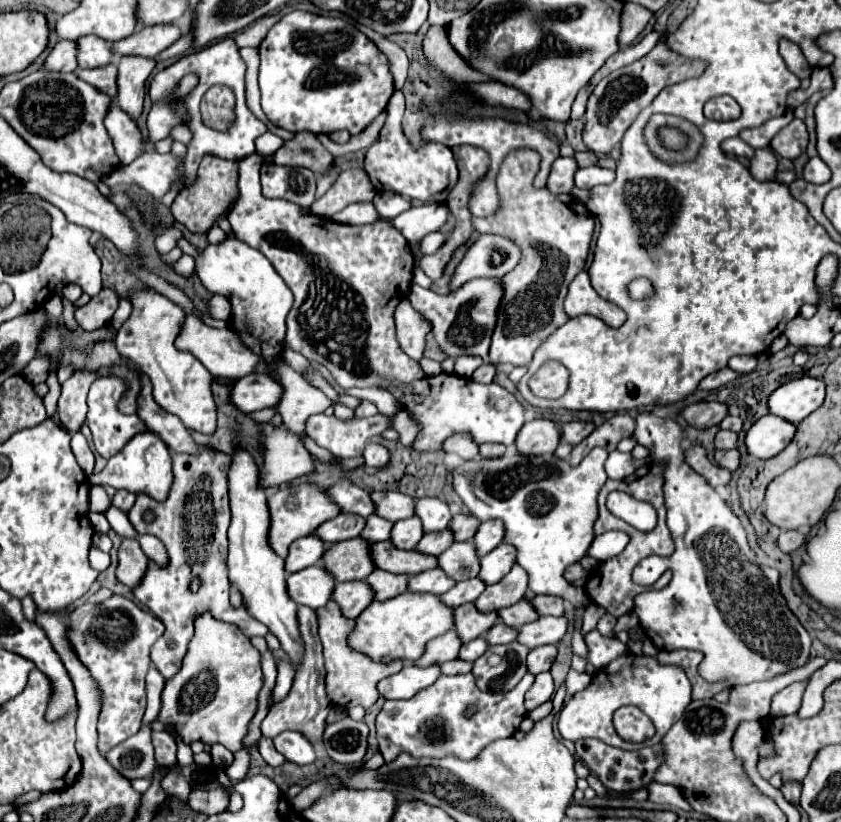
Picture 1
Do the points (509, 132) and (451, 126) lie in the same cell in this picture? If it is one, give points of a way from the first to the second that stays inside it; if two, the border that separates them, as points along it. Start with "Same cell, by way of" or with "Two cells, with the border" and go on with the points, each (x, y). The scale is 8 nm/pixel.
Same cell, by way of (498, 125)

